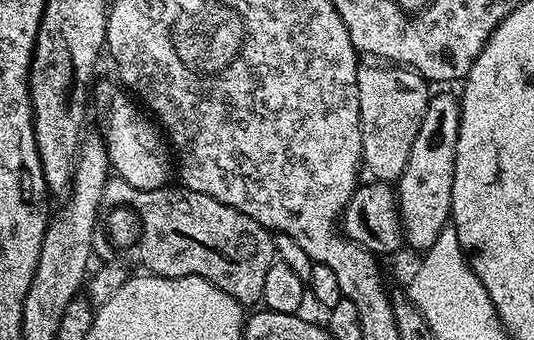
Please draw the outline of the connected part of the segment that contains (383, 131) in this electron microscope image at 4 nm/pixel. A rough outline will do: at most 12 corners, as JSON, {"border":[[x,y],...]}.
{"border":[[394,62],[357,74],[363,168],[395,182],[428,81]]}

